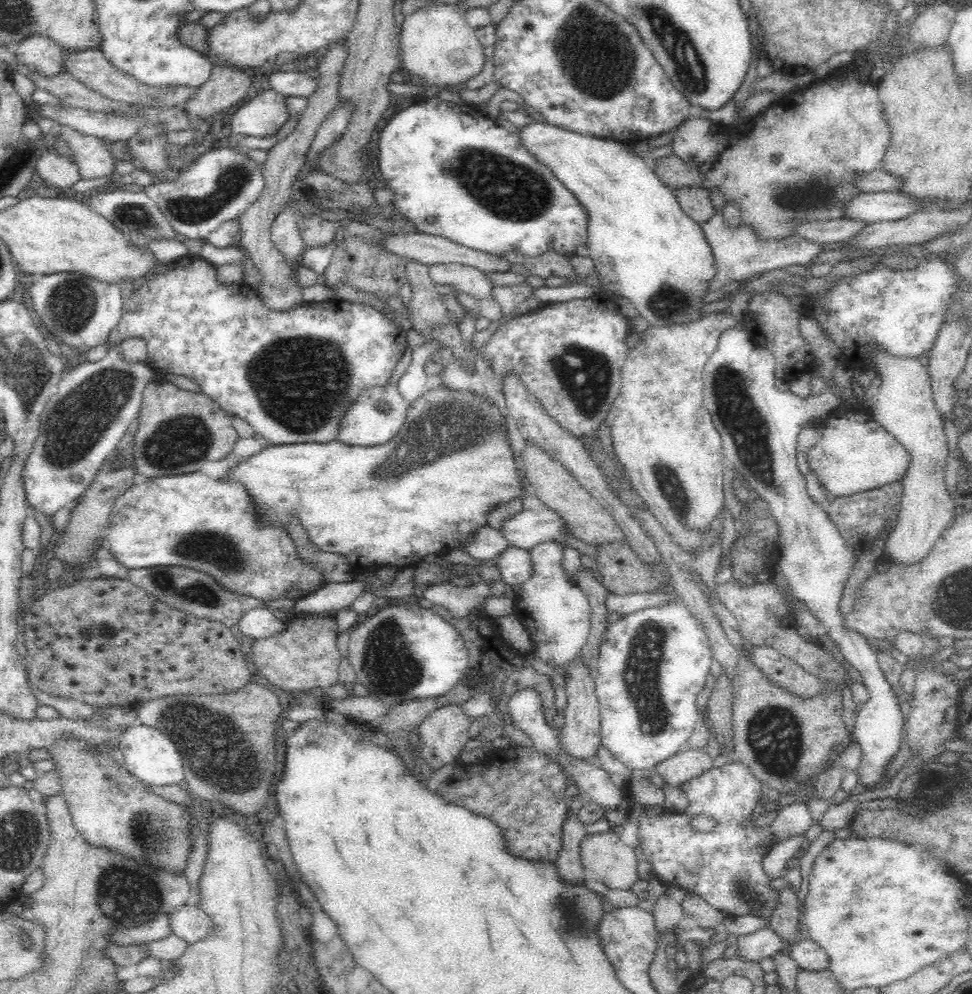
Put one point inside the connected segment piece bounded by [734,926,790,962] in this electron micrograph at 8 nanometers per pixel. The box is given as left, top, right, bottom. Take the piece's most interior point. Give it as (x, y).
(762, 943)

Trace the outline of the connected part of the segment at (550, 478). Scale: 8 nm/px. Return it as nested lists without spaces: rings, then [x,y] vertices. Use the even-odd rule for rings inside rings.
[[[526,442],[526,447],[520,452],[522,470],[525,482],[534,490],[534,494],[544,503],[544,506],[553,510],[565,522],[567,532],[592,546],[604,543],[626,542],[624,531],[614,517],[607,511],[596,497],[592,496],[578,481],[577,478],[563,464],[554,460],[542,449]]]

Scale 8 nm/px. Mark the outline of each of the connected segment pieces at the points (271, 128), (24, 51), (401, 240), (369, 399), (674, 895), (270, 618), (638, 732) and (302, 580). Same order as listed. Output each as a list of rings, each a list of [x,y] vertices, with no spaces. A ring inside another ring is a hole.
[[[259,90],[257,96],[232,113],[233,136],[245,135],[267,138],[276,134],[290,118],[286,109],[286,95],[270,90]]]
[[[30,35],[14,47],[20,63],[28,67],[29,73],[42,74],[47,78],[64,74],[62,47],[48,35]]]
[[[410,233],[410,234],[388,234],[387,237],[379,239],[377,242],[385,248],[388,252],[393,252],[402,258],[408,260],[415,260],[420,264],[432,266],[432,264],[457,262],[466,266],[472,266],[481,270],[482,272],[506,272],[509,270],[511,262],[504,256],[496,256],[495,254],[488,254],[481,250],[474,250],[467,246],[462,246],[452,242],[442,236],[424,233]]]
[[[407,348],[402,354],[401,360],[397,363],[393,375],[386,382],[386,386],[373,386],[364,390],[352,406],[344,412],[344,418],[340,422],[338,440],[350,446],[378,446],[392,440],[406,422],[409,404],[405,402],[399,393],[398,380],[405,370],[412,363],[412,350]]]
[[[671,885],[655,902],[651,916],[654,917],[654,927],[659,933],[677,926],[684,914],[681,903],[686,893],[682,887]]]
[[[256,607],[247,610],[236,627],[246,638],[260,640],[284,630],[286,624],[278,620],[268,607]]]
[[[681,600],[625,614],[610,623],[599,648],[595,676],[595,694],[601,713],[601,744],[635,774],[674,756],[685,747],[696,726],[697,698],[705,687],[713,661],[713,650],[701,620],[697,620]]]
[[[196,471],[147,479],[114,500],[110,510],[110,532],[105,544],[118,563],[130,569],[154,566],[184,566],[200,570],[230,592],[252,596],[262,601],[292,599],[292,601],[320,590],[326,579],[314,563],[298,557],[297,545],[290,538],[288,529],[276,526],[258,526],[257,510],[249,492],[239,482],[213,479]]]

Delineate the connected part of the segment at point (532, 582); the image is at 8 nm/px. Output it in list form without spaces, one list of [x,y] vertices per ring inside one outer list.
[[[546,541],[527,549],[532,560],[532,576],[521,585],[520,596],[514,599],[513,614],[526,626],[530,637],[535,642],[533,657],[537,656],[551,667],[567,666],[579,656],[586,644],[591,630],[590,604],[586,594],[577,586],[577,582],[567,576],[563,568],[564,545],[558,541]]]

